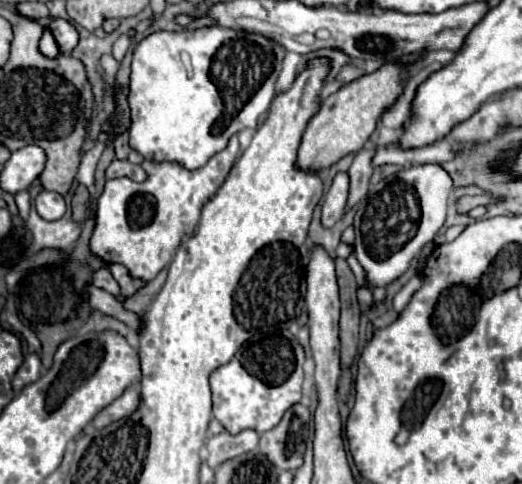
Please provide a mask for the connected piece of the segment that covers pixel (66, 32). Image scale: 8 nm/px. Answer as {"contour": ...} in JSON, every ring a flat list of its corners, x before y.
{"contour":[[48,16,48,18,37,19,36,21,43,28,48,28,52,32,52,36,58,42,58,48,60,48,62,54,68,54,78,44,78,32,68,20]]}

